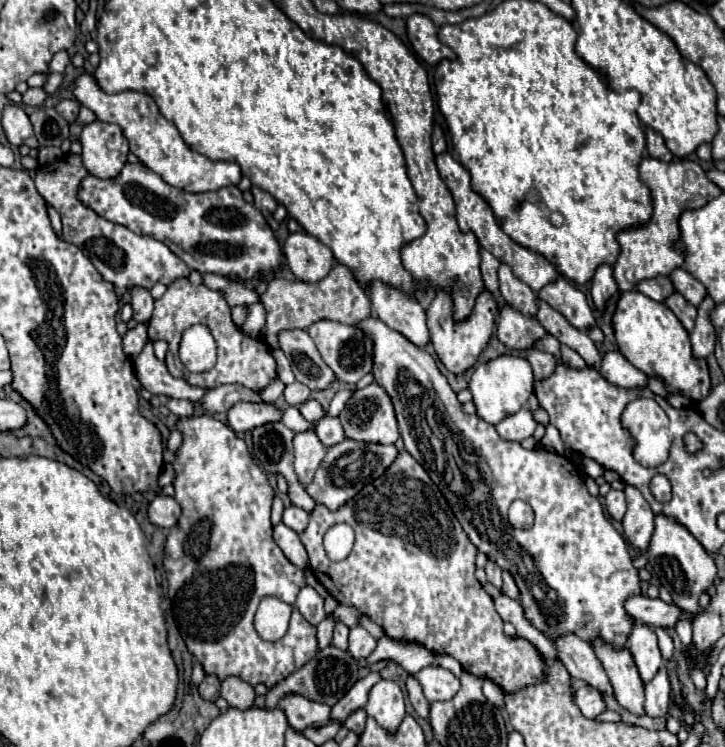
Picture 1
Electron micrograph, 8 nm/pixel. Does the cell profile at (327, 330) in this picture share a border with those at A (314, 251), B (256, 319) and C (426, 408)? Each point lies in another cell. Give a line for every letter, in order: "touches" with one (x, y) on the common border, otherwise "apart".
A: apart
B: apart
C: touches (372, 344)

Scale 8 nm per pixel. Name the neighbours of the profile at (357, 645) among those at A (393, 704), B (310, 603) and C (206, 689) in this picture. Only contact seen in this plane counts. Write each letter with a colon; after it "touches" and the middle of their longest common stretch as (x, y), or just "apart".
A: apart
B: apart
C: apart

